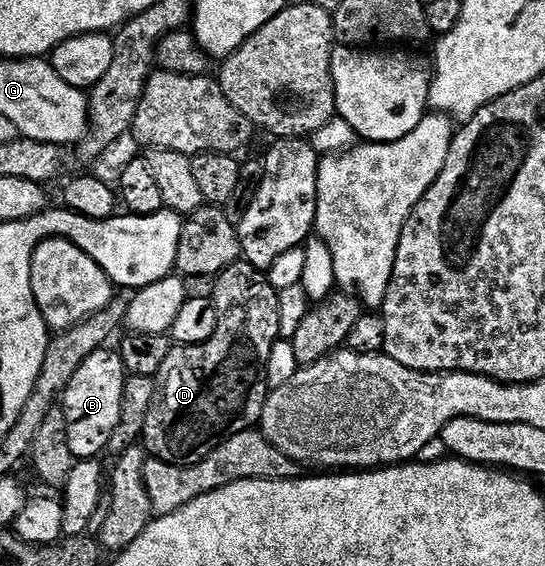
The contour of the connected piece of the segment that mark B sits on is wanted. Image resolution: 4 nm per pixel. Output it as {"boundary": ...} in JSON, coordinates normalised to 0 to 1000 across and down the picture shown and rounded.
{"boundary":[[[185,617],[165,624],[143,659],[128,666],[128,680],[114,700],[114,717],[121,730],[121,767],[128,770],[128,800],[141,814],[189,806],[202,786],[202,772],[224,737],[224,687],[231,657],[218,618]]]}

